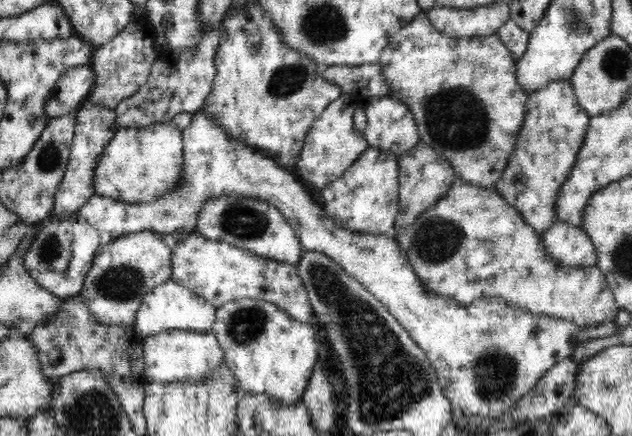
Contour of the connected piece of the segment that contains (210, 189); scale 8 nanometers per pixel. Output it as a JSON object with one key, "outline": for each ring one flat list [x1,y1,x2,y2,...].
{"outline":[[205,106,192,114,192,120,182,131,183,136,183,175,179,187,167,195,154,199,151,203,128,204,111,198,94,195,78,212,58,219,51,215,45,220,44,226,36,234,30,252,24,258,33,279,43,290,50,292,58,299,66,300,80,294,84,288,85,280,68,280,68,264,72,260,72,246,78,240,86,240,86,236,78,238,78,228,94,228,100,238,100,246,112,243,124,234,154,230,162,234,195,230,198,212,204,200,212,196,224,194,241,194,248,198,257,198,269,202,276,207,286,223,294,229,294,233,306,251,323,253,334,260,344,271,353,276,359,284,368,290,380,303,384,304,388,312,396,318,400,326,404,327,406,334,416,341,427,356,430,368,436,371,436,383,440,385,444,397,450,401,452,409,461,412,464,417,484,417,496,420,500,417,509,418,515,406,528,394,532,393,539,380,550,371,558,362,571,359,574,356,577,344,592,340,603,339,616,333,615,323,604,323,597,327,578,327,572,321,552,319,544,315,532,315,528,311,516,308,510,303,496,297,480,298,472,304,460,304,450,296,436,295,424,287,424,283,410,264,404,248,398,245,397,240,388,235,376,235,356,232,346,229,346,225,334,220,326,212,322,204,314,201,310,192,304,188,304,183,293,169,287,169,278,164,265,150,246,145,243,140,238,140,229,135,229,132,217,123,215,116,207,114]]}

